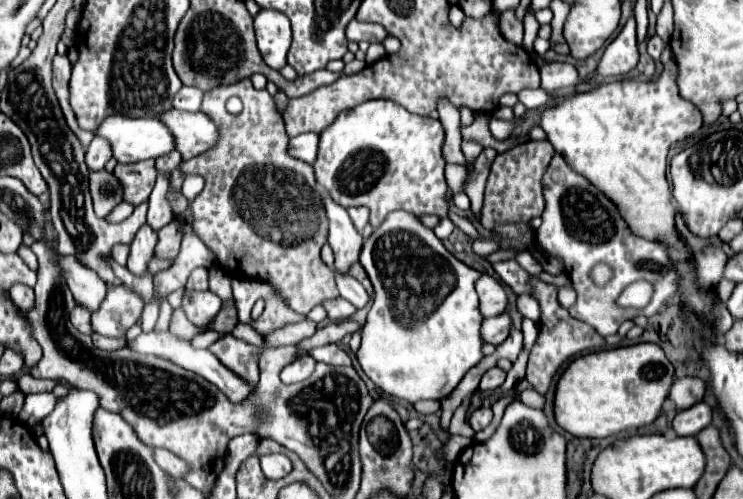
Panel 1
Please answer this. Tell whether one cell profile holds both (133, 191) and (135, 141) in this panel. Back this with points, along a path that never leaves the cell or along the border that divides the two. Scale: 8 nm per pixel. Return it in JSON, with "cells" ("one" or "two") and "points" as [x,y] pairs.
{"cells":"two","points":[[117,163],[137,163],[151,158],[155,160]]}

